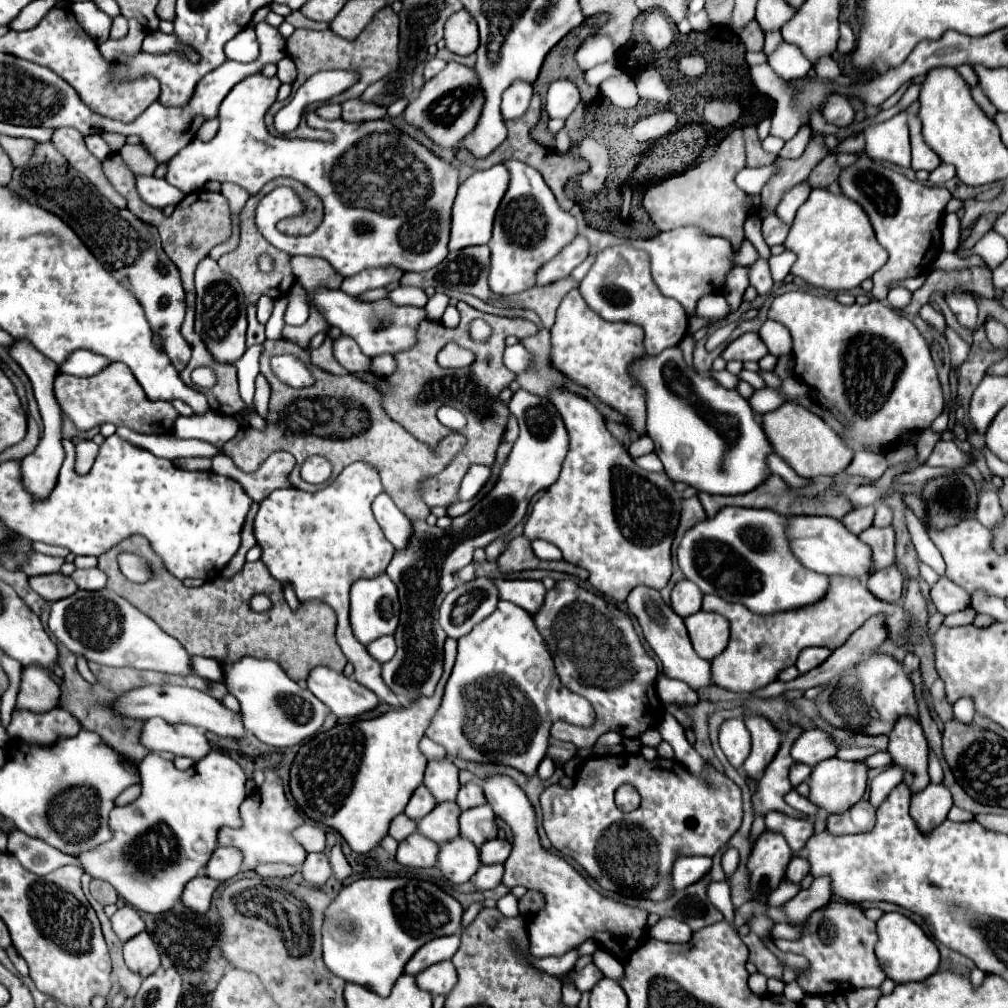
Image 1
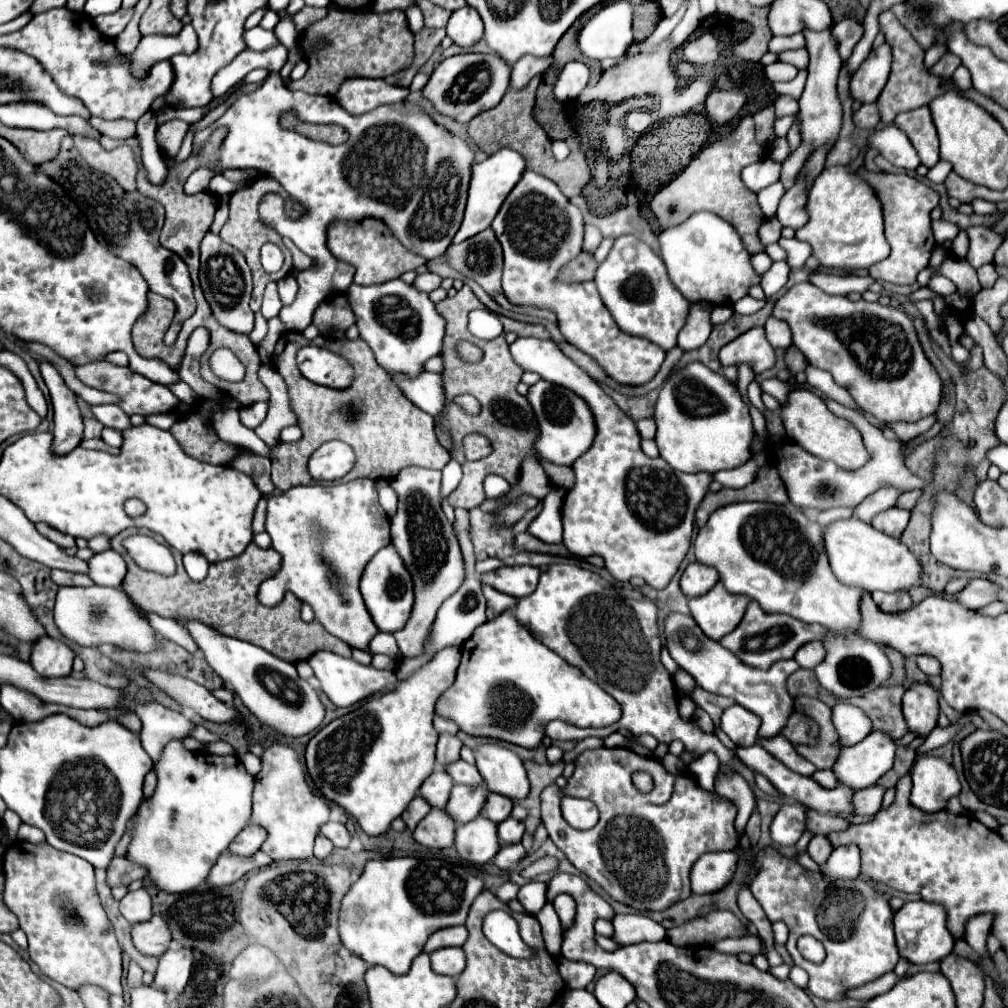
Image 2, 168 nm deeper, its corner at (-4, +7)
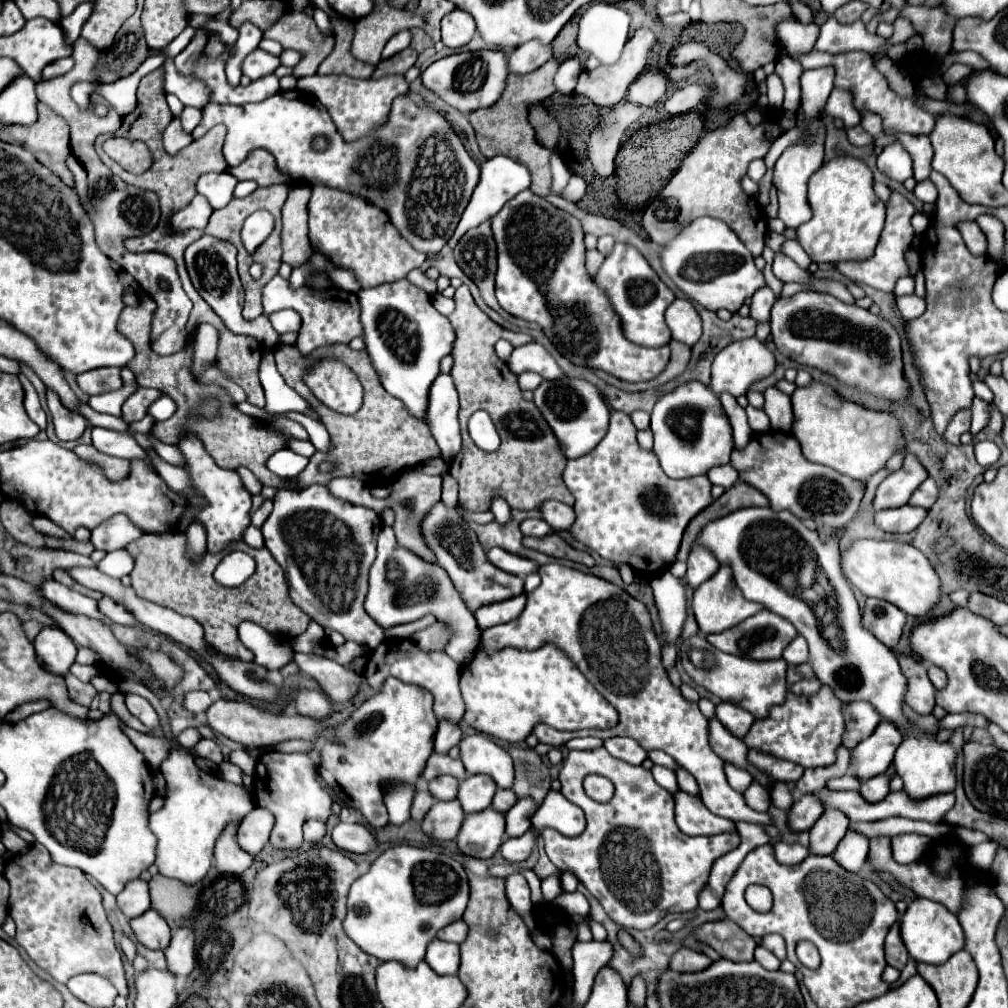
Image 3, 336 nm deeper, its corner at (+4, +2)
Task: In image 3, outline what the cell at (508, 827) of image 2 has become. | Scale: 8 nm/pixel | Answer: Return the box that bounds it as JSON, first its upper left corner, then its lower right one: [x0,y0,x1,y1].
[505,801,537,837]

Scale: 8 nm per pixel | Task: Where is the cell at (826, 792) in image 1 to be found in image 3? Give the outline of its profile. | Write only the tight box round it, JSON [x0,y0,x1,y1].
[851,719,901,781]

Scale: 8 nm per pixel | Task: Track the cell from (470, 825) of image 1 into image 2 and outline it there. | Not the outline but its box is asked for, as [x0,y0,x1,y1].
[483,792,513,822]

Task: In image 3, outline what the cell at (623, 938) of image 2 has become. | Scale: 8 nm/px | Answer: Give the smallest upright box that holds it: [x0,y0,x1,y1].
[573,941,613,1007]

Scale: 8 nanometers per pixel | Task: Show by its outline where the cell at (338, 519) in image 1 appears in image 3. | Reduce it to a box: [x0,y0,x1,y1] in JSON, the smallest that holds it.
[261,485,385,651]

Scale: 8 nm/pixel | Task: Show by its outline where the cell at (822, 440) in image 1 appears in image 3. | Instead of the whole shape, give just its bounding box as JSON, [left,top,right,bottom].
[791,383,901,479]

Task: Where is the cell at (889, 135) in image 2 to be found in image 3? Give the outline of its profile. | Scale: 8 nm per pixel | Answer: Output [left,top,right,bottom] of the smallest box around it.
[877,143,913,181]

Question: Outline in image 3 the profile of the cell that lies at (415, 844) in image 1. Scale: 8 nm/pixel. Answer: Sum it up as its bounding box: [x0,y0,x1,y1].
[421,799,465,841]

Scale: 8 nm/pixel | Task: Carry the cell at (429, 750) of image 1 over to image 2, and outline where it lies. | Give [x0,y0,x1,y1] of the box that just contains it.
[433,716,457,734]

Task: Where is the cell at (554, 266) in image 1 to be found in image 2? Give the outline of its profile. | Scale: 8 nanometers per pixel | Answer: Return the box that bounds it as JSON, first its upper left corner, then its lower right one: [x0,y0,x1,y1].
[583,226,601,252]

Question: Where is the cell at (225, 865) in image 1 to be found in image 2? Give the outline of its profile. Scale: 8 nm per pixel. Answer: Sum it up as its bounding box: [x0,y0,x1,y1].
[229,824,265,856]

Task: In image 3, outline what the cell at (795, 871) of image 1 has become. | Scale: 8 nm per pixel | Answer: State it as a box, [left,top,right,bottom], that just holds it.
[809,809,849,855]

